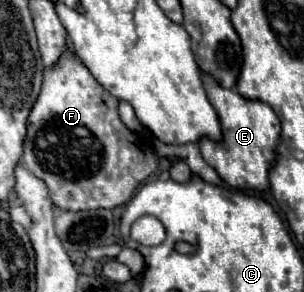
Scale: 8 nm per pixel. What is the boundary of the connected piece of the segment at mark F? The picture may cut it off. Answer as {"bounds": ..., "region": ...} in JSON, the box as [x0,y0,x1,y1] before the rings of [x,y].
{"bounds":[22,50,158,212],"region":[[[68,50],[52,70],[44,70],[42,92],[28,118],[28,136],[22,164],[26,164],[26,168],[46,184],[52,204],[62,210],[80,212],[126,204],[136,188],[158,170],[158,156],[154,154],[152,146],[146,144],[146,140],[138,138],[120,122],[118,100],[110,96],[94,80],[90,70]]]}

